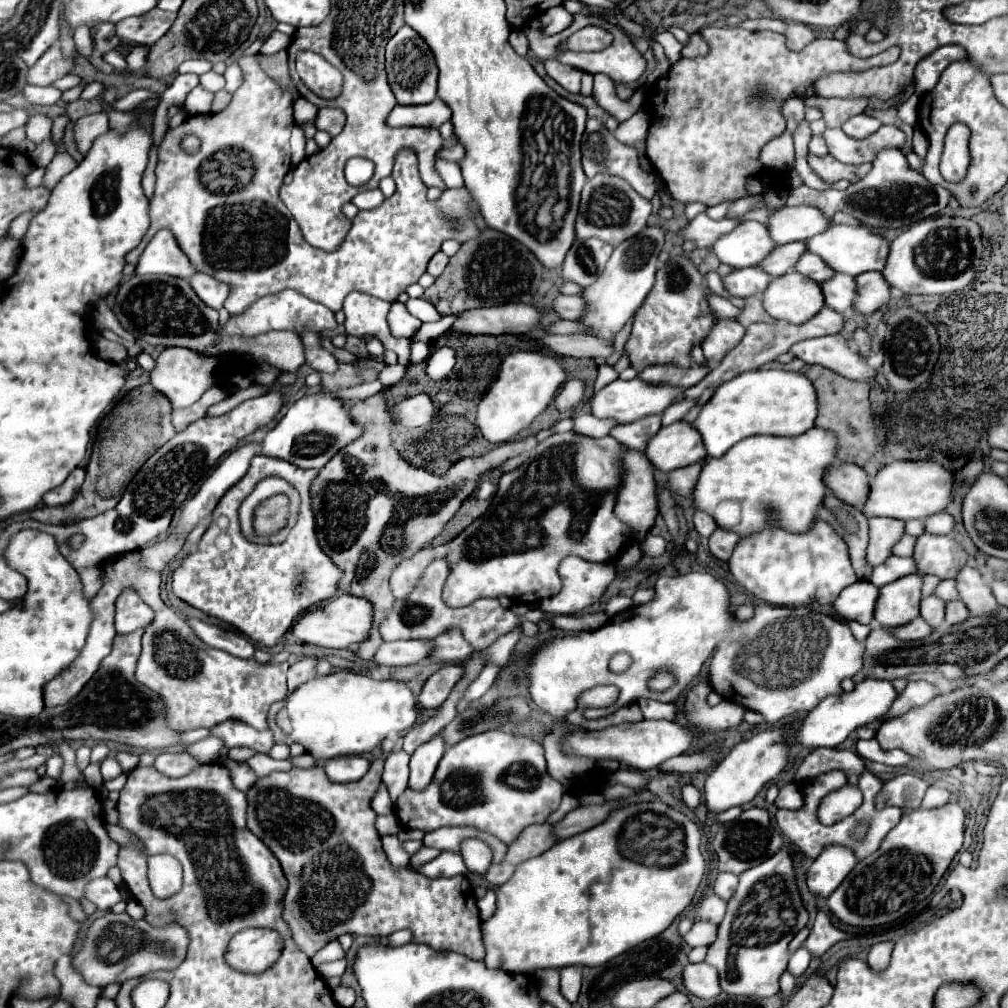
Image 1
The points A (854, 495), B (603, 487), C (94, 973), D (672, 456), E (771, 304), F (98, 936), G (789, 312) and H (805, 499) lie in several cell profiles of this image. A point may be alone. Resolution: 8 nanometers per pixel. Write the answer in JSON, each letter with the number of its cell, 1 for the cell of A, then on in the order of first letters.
{"A":1,"B":2,"C":3,"D":4,"E":5,"F":3,"G":5,"H":6}

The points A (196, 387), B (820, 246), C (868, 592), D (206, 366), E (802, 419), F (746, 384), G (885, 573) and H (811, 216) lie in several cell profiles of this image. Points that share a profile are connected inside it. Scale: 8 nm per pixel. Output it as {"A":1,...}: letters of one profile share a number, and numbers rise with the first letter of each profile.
{"A":1,"B":2,"C":3,"D":1,"E":4,"F":4,"G":5,"H":6}

